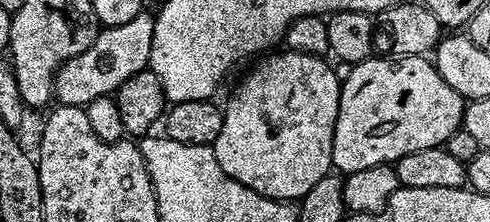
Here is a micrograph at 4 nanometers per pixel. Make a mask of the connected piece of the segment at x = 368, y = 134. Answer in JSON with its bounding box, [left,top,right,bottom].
[333,55,466,173]

